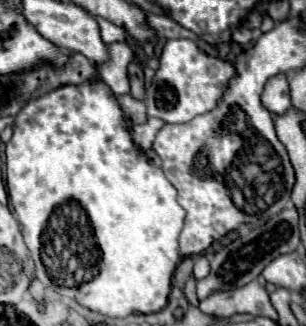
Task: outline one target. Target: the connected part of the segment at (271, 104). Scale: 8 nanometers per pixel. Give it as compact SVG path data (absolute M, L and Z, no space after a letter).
M276 75L276 77L268 79L264 93L262 93L262 103L272 115L282 115L282 113L286 113L286 109L290 109L286 75Z

